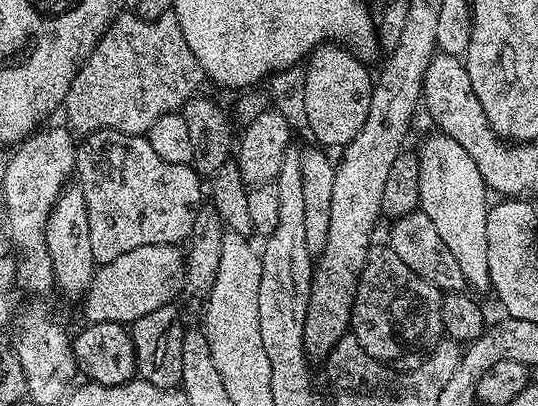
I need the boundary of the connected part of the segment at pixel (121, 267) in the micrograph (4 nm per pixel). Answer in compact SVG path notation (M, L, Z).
M180 245L134 247L134 251L118 255L118 259L97 268L87 293L83 294L87 320L127 326L142 319L142 315L150 315L150 311L158 311L158 307L173 304L184 287L185 264L186 253Z

